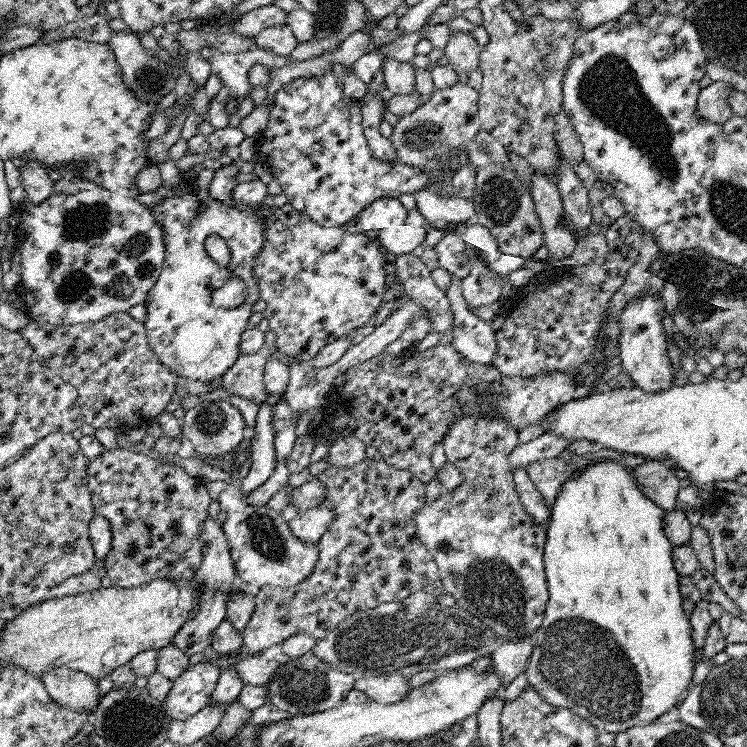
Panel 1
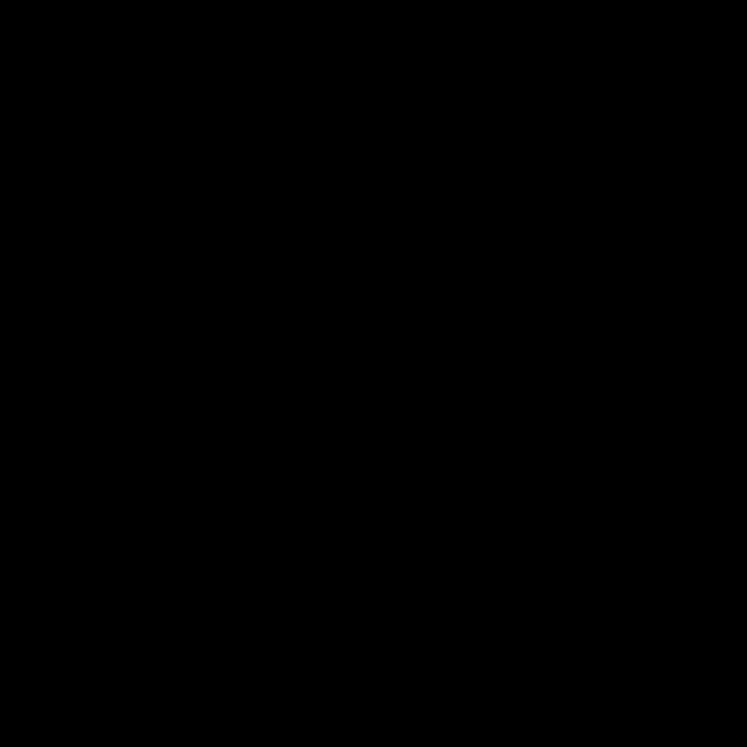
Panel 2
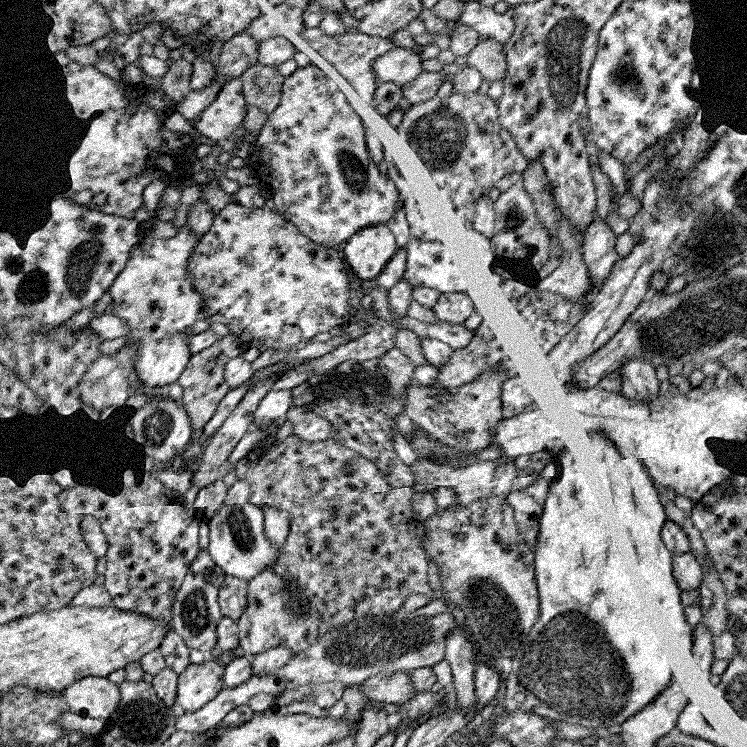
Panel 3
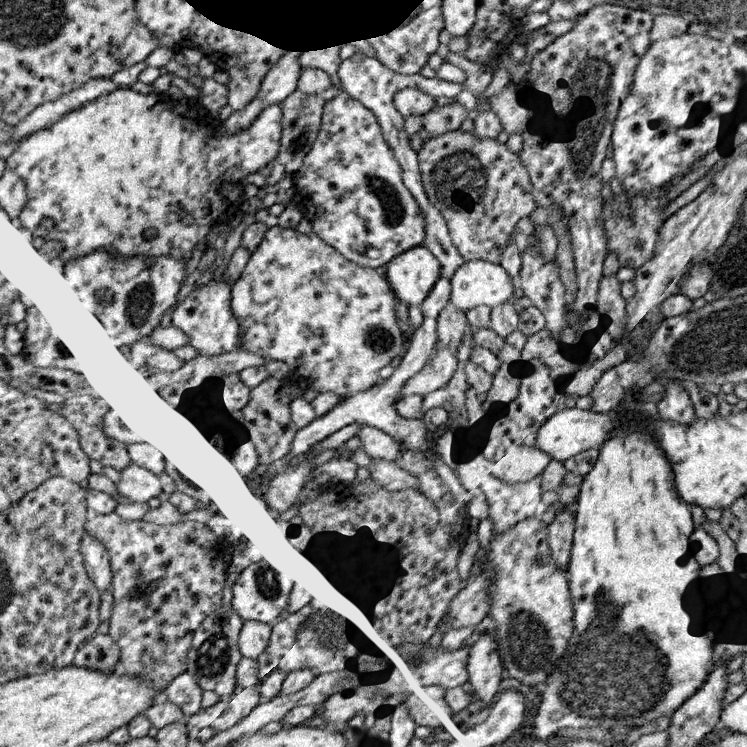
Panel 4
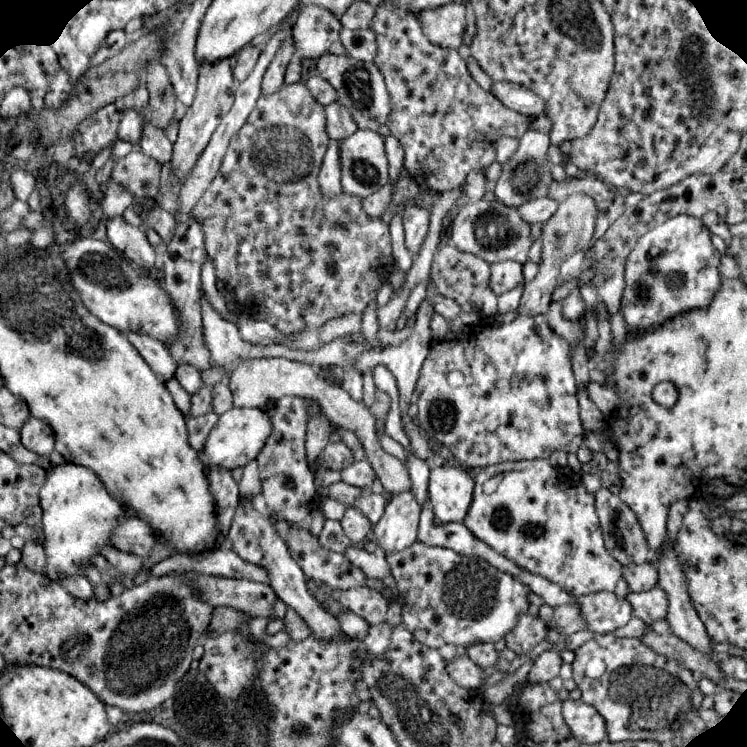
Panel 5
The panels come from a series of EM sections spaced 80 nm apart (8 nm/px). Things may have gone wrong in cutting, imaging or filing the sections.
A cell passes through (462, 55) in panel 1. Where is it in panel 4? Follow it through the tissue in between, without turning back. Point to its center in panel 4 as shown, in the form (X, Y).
(514, 113)

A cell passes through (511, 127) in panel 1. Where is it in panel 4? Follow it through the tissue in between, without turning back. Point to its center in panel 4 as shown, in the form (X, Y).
(577, 86)

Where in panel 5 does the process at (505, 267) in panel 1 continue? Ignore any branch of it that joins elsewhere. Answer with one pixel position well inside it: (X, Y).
(396, 529)

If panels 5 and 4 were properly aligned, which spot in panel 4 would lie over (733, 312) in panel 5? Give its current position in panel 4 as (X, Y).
(78, 240)

